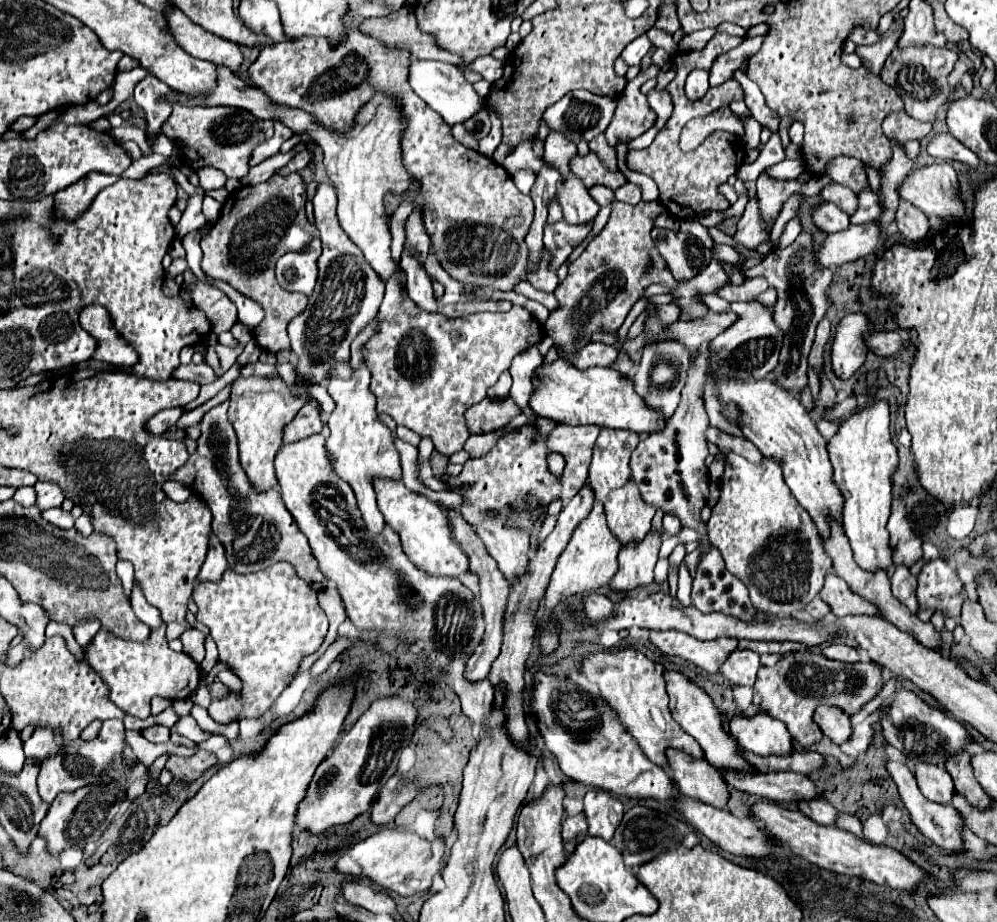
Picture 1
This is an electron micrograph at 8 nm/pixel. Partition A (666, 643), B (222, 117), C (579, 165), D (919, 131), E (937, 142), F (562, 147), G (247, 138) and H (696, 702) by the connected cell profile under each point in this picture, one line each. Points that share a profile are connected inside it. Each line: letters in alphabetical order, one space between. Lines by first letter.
A
B G
C
D
E
F
H

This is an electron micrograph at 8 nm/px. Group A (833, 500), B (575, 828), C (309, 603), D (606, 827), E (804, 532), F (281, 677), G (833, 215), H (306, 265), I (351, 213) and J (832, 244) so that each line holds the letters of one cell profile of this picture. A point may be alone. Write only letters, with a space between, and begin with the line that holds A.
A
B
C F
D
E
G
H
I
J

